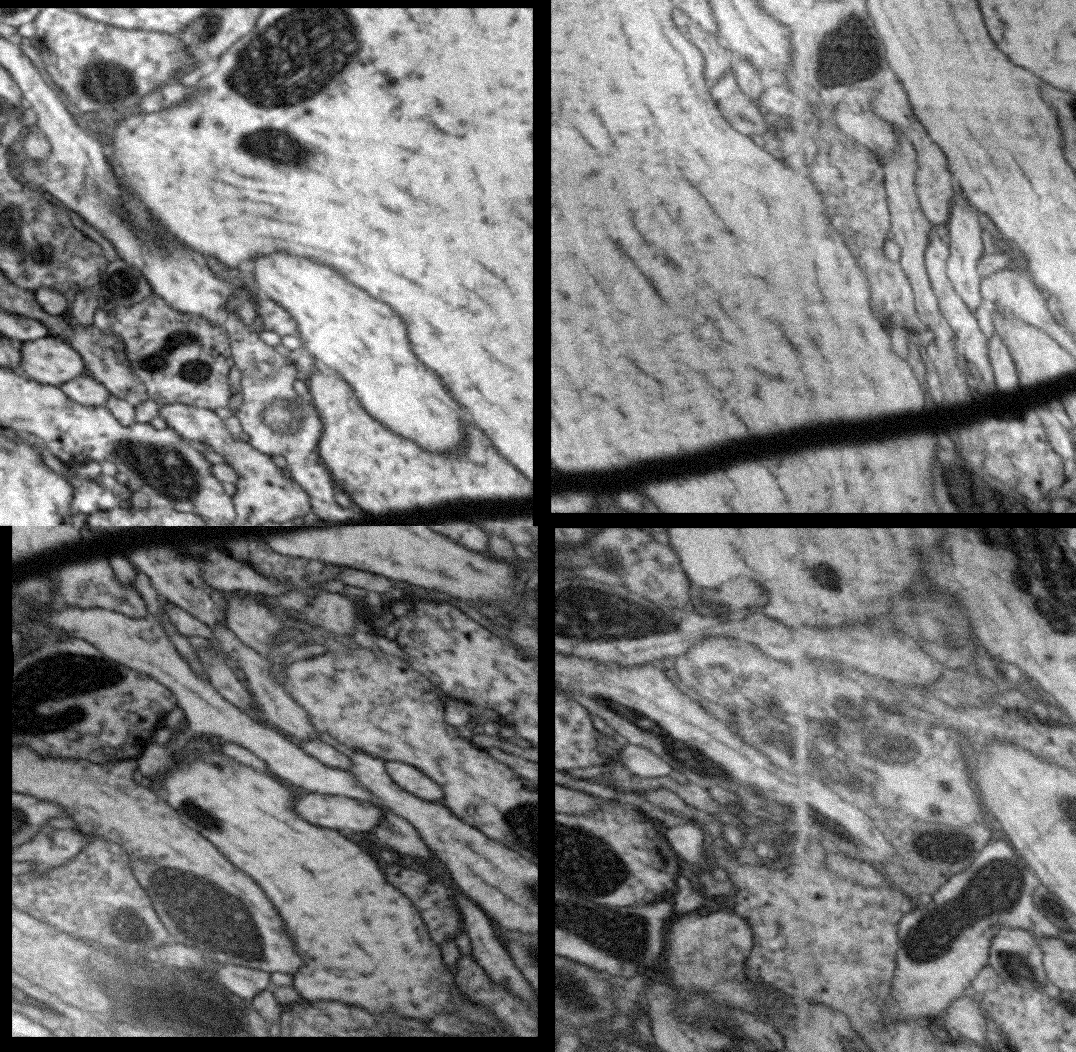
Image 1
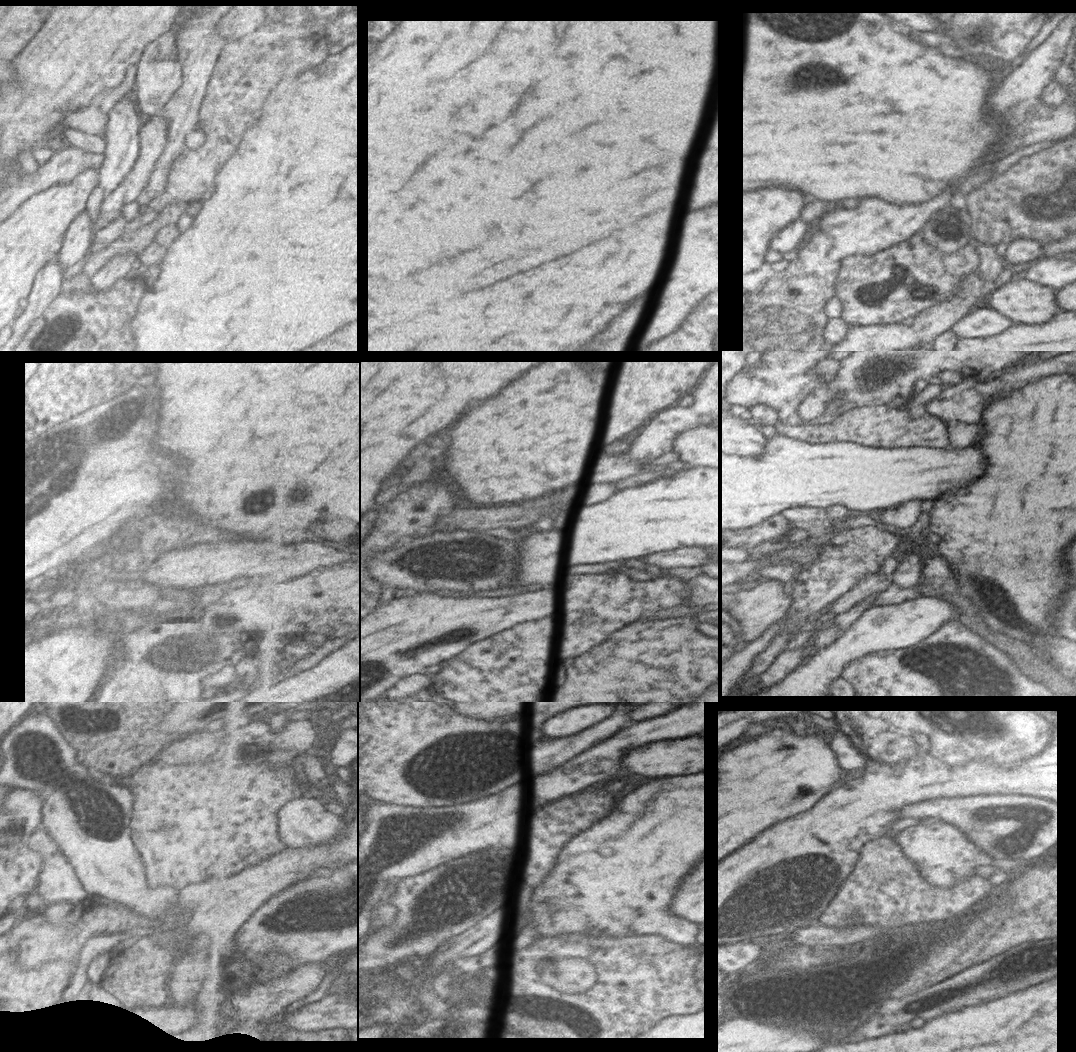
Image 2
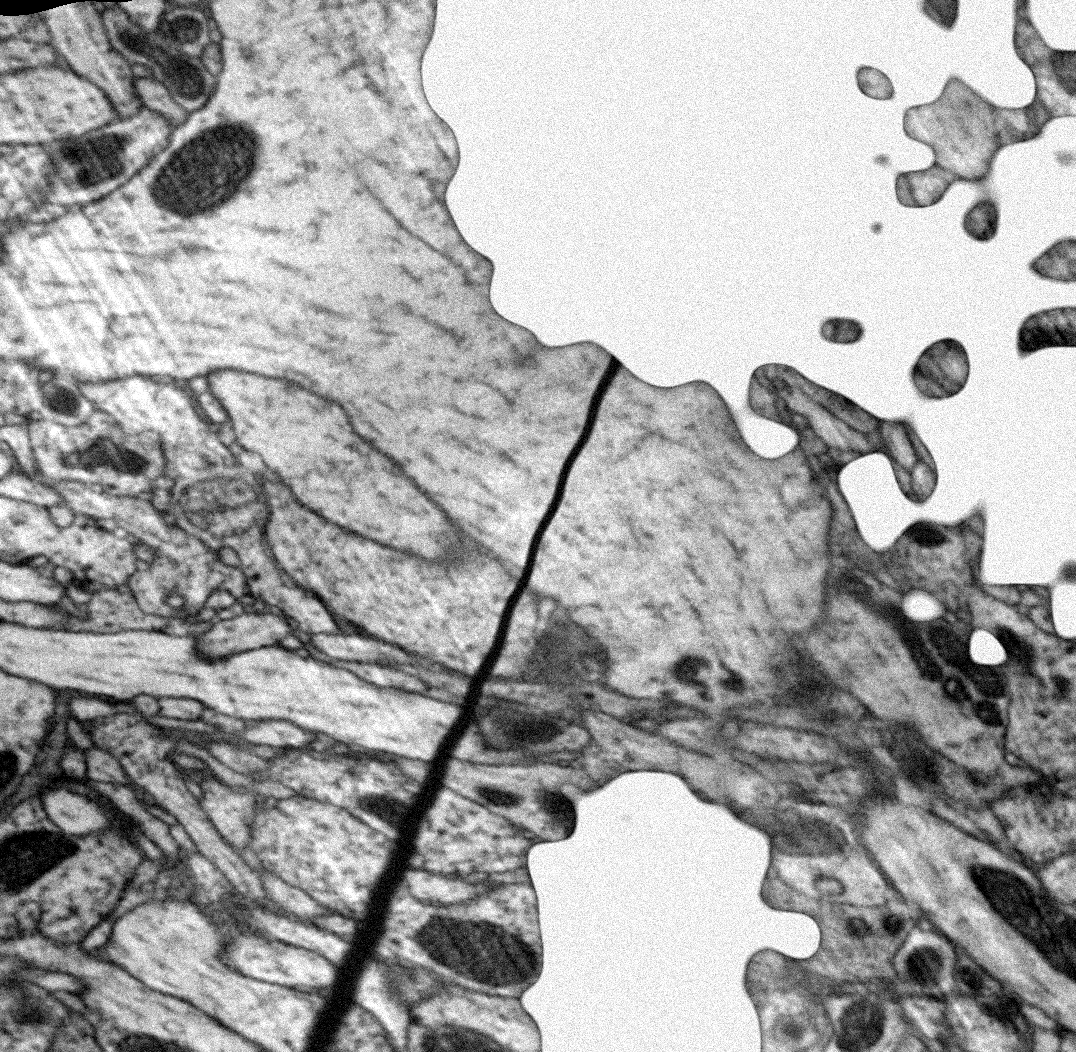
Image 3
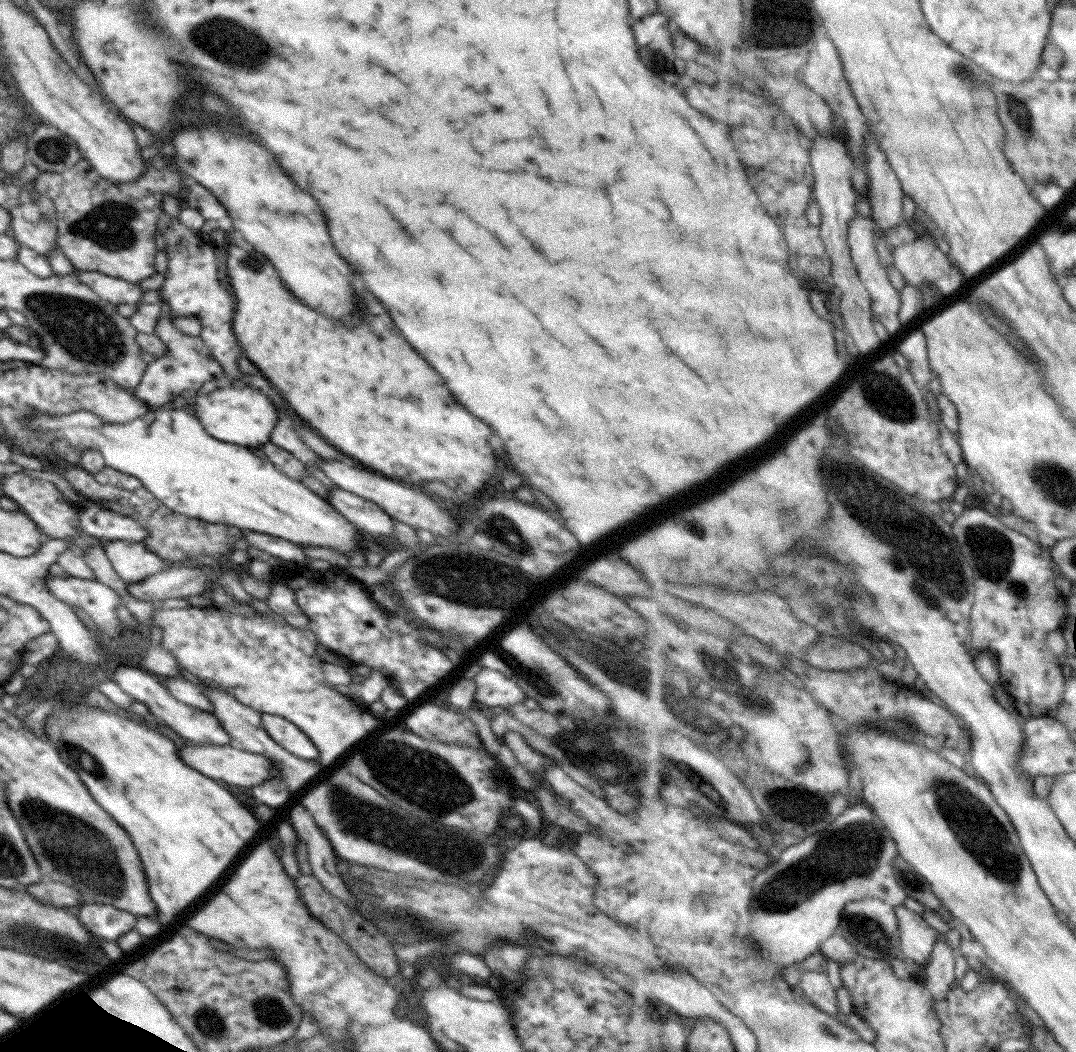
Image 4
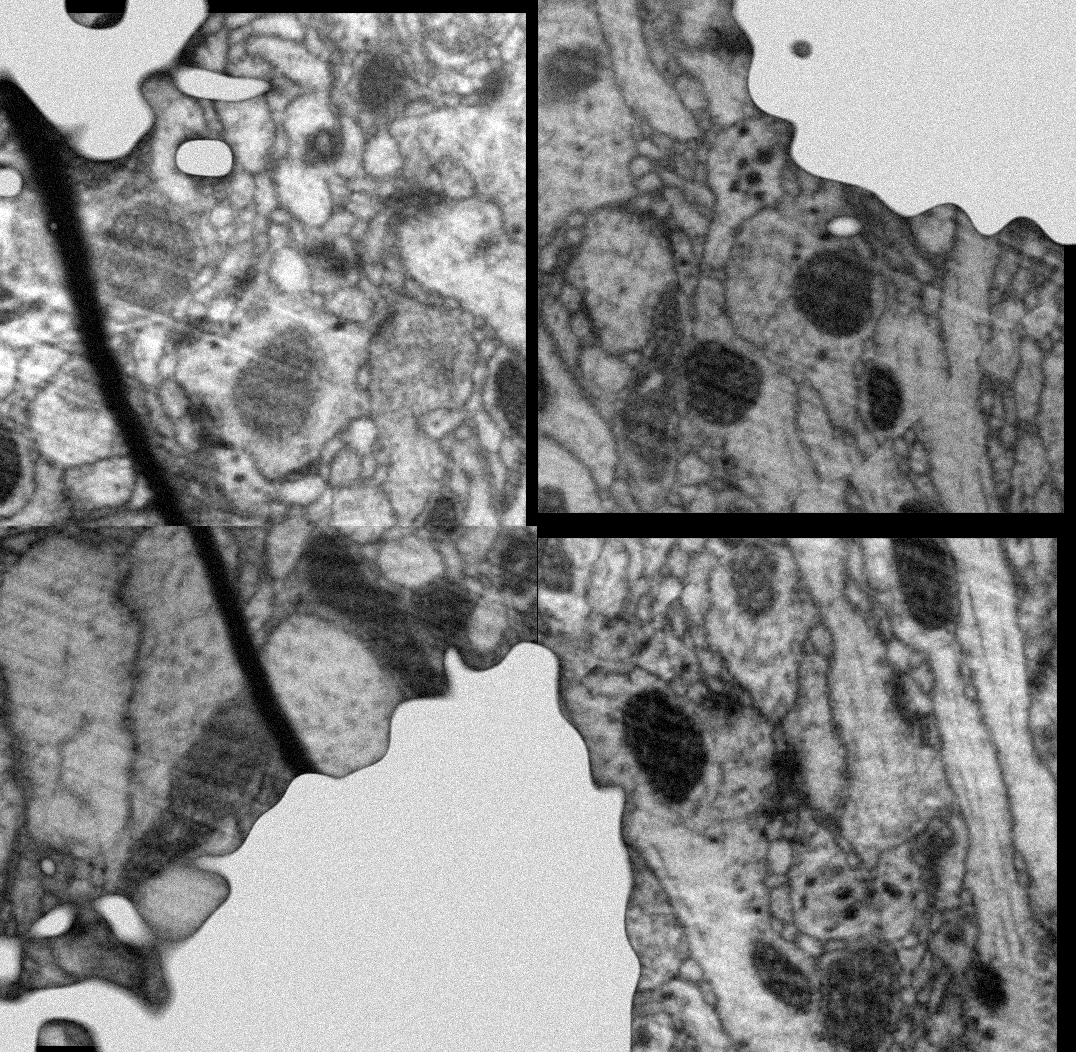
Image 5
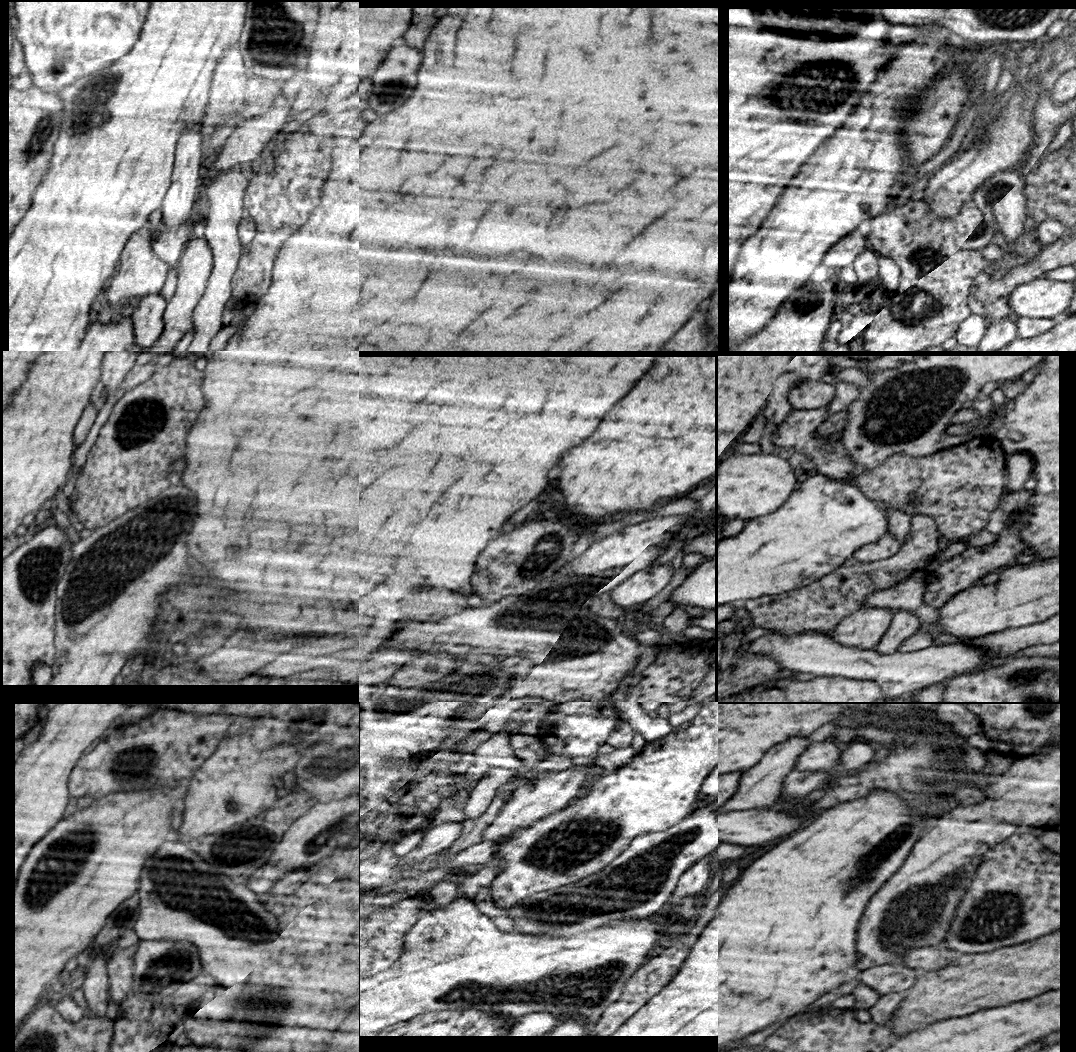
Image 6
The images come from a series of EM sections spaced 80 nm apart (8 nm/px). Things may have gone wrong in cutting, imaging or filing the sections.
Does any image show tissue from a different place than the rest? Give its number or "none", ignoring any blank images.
5

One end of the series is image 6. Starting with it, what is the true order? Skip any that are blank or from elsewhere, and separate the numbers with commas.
6, 4, 1, 2, 3

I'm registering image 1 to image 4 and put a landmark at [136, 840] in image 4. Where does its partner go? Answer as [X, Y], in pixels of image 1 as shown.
[268, 897]

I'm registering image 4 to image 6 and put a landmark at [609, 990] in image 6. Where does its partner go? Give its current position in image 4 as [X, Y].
[382, 927]

